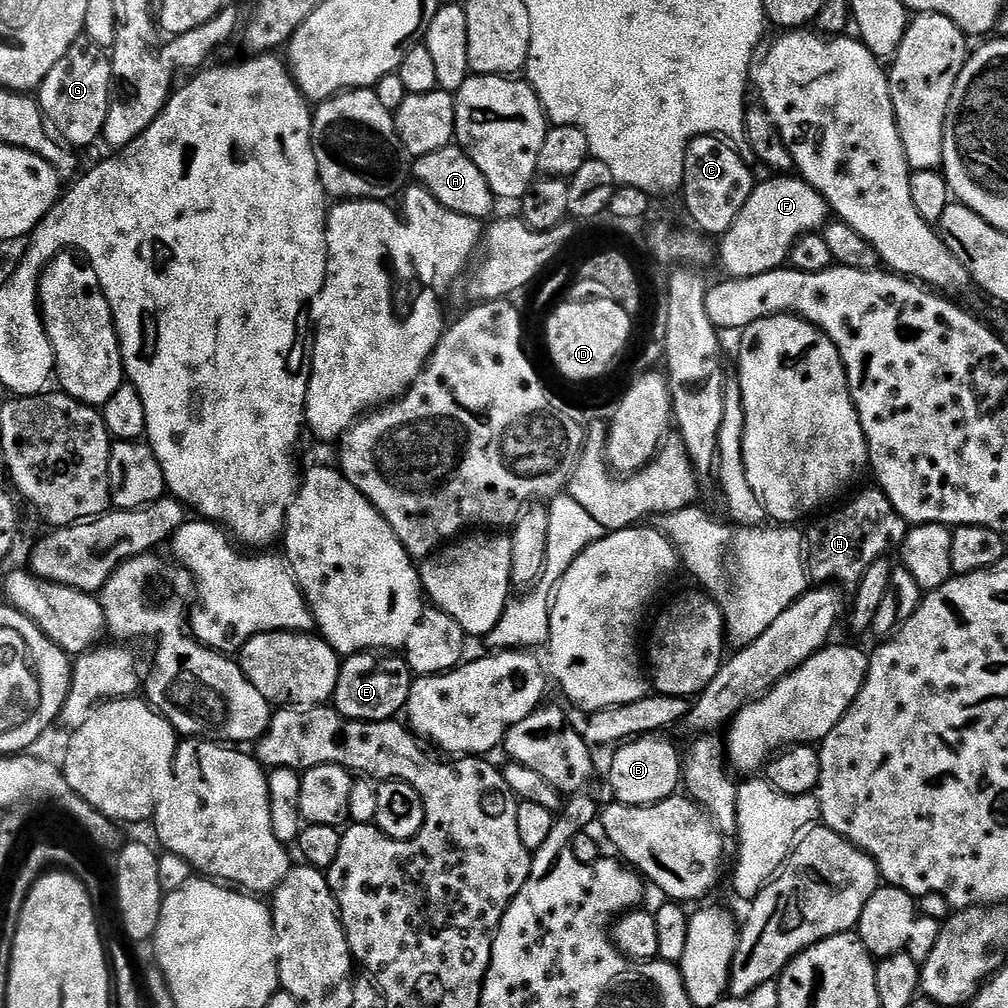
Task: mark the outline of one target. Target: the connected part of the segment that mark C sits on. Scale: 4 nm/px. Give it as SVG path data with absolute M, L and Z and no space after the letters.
M699 136L690 142L684 163L682 197L701 233L723 238L734 225L739 211L746 206L754 187L752 172L745 157L719 136Z

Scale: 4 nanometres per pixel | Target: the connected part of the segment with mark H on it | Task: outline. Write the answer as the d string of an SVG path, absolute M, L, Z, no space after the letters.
M871 486L860 492L849 504L829 514L825 520L817 519L812 529L806 532L806 567L808 575L817 585L839 586L859 584L865 570L875 560L904 543L906 522L894 510L887 494L879 487Z

